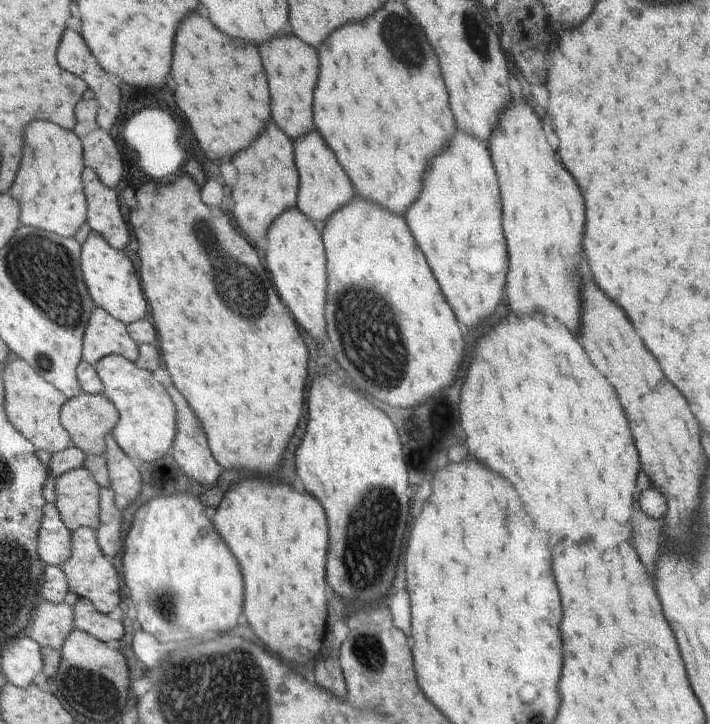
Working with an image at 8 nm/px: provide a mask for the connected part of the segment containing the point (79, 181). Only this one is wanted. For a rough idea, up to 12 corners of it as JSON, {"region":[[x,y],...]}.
{"region":[[34,120],[9,192],[23,224],[75,237],[89,222],[85,144]]}

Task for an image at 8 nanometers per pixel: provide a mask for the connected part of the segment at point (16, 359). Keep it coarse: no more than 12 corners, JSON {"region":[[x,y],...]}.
{"region":[[20,356],[6,363],[10,420],[55,455],[73,444],[70,398]]}

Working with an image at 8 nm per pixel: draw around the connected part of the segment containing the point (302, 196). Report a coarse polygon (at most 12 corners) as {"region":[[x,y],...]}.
{"region":[[316,130],[293,139],[296,206],[320,227],[354,200]]}

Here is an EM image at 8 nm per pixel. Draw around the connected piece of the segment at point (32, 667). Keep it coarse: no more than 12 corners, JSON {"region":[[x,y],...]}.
{"region":[[20,635],[3,648],[9,682],[34,686],[45,671],[44,647]]}

